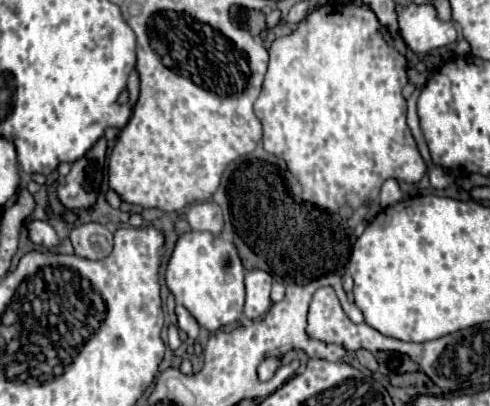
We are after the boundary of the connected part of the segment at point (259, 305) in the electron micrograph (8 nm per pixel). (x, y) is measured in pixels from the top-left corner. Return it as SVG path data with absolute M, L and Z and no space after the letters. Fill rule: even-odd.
M252 269L252 271L246 273L246 307L244 307L244 315L248 319L258 319L270 309L270 305L272 305L270 287L272 287L270 273L266 273L262 269Z

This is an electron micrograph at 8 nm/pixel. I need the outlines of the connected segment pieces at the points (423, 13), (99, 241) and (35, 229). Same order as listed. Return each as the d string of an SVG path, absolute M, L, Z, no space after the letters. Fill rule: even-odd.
M396 3L398 31L414 53L430 53L446 47L458 39L452 21L440 21L432 3L410 3L408 7Z
M98 223L74 227L70 233L70 241L74 245L76 255L90 261L104 259L112 253L112 233Z
M34 221L34 223L30 225L30 239L32 239L32 243L34 243L36 247L46 249L46 251L48 251L48 249L54 249L54 247L60 243L56 231L54 231L46 221Z

